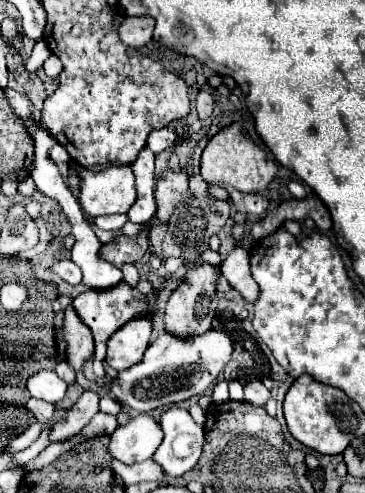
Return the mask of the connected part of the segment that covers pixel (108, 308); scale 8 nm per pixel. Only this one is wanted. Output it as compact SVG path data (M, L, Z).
M120 281L114 287L108 289L88 289L84 293L80 293L74 299L74 309L80 315L80 319L92 329L94 338L94 356L93 370L100 377L105 375L104 357L106 357L106 341L128 321L136 319L136 317L144 317L144 315L154 315L156 311L156 303L158 303L158 291L152 287L150 281L138 281L136 287L130 287L126 281Z

